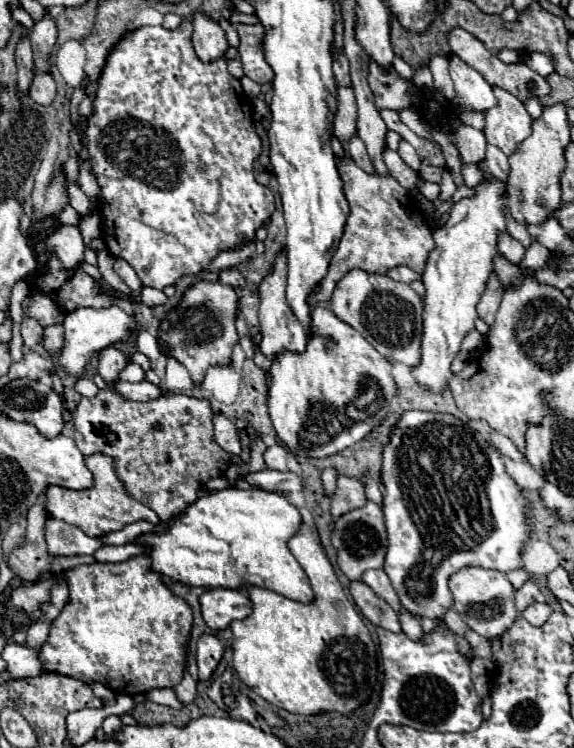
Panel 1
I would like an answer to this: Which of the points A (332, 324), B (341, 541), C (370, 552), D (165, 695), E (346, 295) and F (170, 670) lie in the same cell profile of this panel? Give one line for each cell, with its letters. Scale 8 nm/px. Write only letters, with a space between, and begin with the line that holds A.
A
B C
D
E
F

